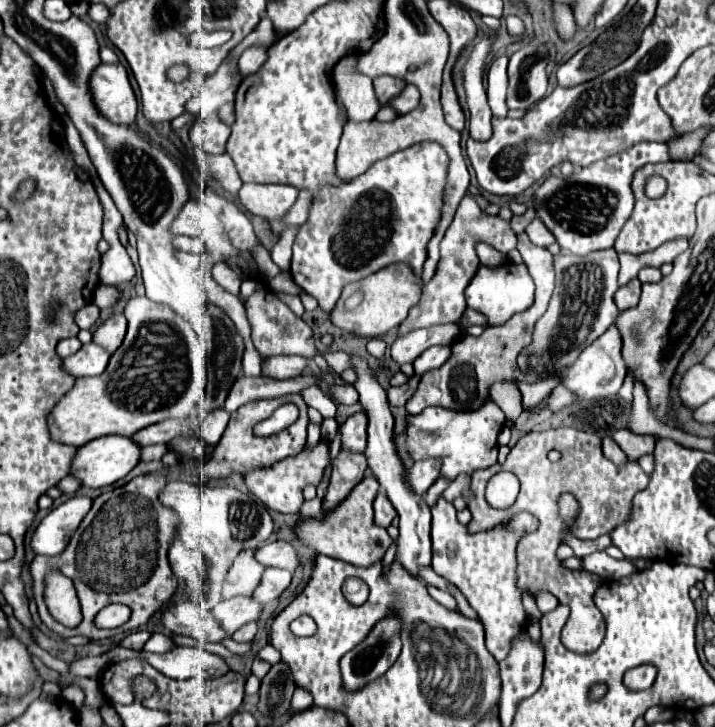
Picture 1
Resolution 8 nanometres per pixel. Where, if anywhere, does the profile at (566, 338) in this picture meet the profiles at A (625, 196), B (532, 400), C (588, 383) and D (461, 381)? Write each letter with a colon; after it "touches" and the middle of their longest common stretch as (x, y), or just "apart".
A: touches (587, 253)
B: touches (551, 373)
C: touches (585, 349)
D: touches (535, 325)

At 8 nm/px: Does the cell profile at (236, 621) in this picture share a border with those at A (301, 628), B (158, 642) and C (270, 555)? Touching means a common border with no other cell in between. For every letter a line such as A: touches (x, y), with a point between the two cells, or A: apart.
A: apart
B: apart
C: apart

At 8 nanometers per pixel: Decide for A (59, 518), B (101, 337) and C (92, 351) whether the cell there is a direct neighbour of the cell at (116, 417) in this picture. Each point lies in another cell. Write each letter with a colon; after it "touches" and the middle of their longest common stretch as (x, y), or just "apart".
A: apart
B: touches (125, 333)
C: touches (99, 373)

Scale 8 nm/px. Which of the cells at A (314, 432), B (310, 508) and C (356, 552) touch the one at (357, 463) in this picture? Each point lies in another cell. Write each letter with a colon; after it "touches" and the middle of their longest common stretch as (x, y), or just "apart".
A: apart
B: touches (321, 507)
C: touches (346, 496)

